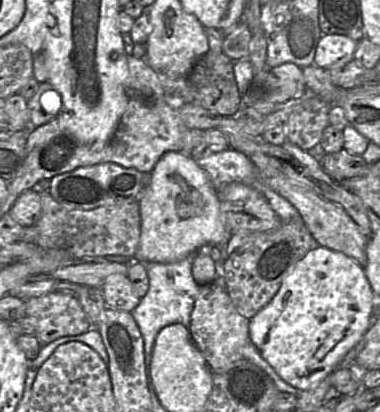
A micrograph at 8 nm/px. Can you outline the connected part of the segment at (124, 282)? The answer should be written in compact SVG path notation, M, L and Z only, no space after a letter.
M116 273L106 277L100 290L107 307L116 310L131 313L140 302L131 281L124 274Z

